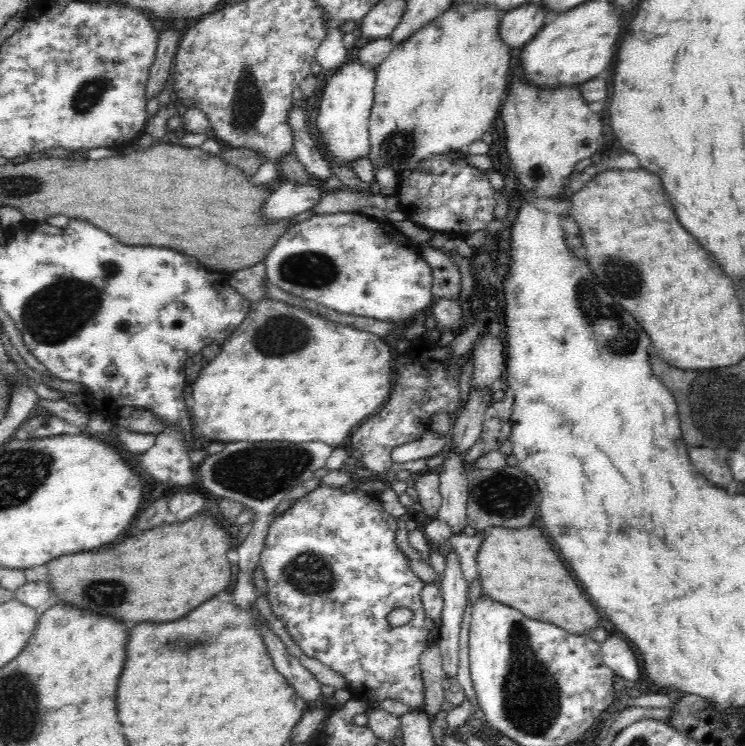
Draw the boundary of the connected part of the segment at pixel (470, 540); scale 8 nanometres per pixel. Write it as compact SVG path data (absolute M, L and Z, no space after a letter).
M477 532L473 536L458 533L453 534L446 542L448 549L457 552L460 568L464 571L464 578L468 583L467 600L473 603L478 600L480 592L482 592L481 580L478 578L477 554L484 537L483 532Z

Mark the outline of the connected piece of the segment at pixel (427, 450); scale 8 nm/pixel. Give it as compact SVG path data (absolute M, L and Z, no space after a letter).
M430 429L420 439L401 444L391 450L392 462L408 462L418 458L436 456L446 446L446 437Z

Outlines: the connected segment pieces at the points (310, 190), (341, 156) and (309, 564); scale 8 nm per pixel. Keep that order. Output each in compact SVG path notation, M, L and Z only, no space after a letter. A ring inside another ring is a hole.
M287 181L263 204L264 216L274 224L282 220L290 220L302 212L314 209L325 194L322 185L313 181L302 185Z
M360 61L343 64L340 70L326 82L317 116L320 132L321 150L338 165L350 165L368 156L370 139L368 118L374 104L374 84L377 68L362 64Z
M320 485L312 492L306 493L302 498L295 501L289 509L279 514L271 522L267 529L267 537L264 541L263 550L260 554L259 564L262 566L267 582L267 600L270 602L272 612L284 624L285 631L290 634L293 641L302 649L306 656L318 660L326 667L333 669L337 674L346 678L347 689L351 692L351 699L362 700L364 704L380 704L384 700L400 701L412 709L420 709L425 706L425 689L420 666L420 656L435 640L437 627L426 616L422 608L422 588L424 582L420 579L408 565L408 557L404 555L394 538L396 538L398 526L396 518L390 515L384 507L378 494L372 496L363 490L354 489L351 492L342 491L328 485ZM395 608L408 608L412 610L411 620L401 626L392 627L388 624L386 616Z

